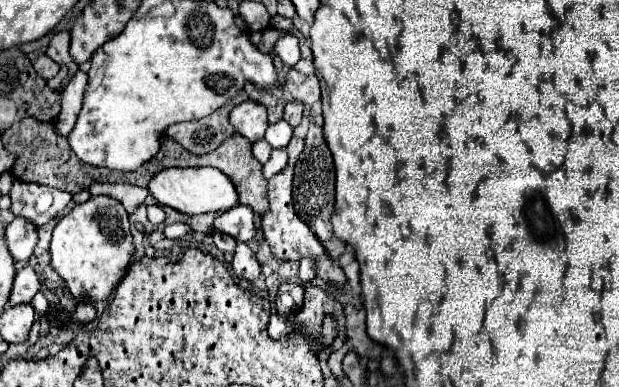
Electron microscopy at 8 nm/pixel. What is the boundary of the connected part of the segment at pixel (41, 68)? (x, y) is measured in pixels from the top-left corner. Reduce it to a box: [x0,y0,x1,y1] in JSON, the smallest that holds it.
[33,55,59,81]

